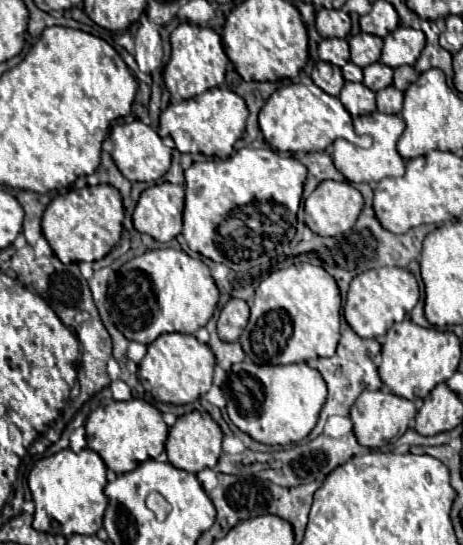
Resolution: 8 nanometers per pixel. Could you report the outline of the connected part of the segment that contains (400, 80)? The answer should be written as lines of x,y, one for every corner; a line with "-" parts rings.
398,66
394,70
394,86
398,90
406,90
410,86
410,82
414,82
414,78
418,78
418,74
412,66

